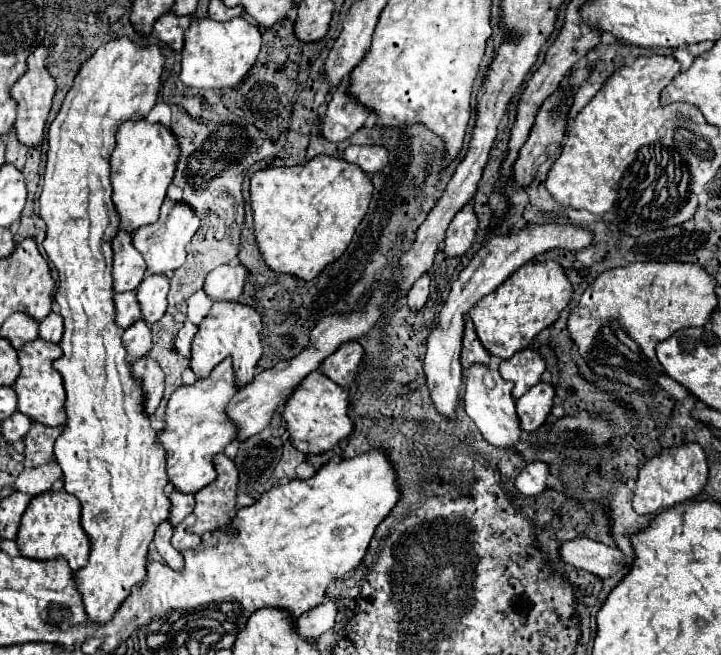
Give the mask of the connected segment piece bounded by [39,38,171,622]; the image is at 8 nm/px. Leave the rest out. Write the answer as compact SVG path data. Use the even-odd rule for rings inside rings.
M115 38L97 48L81 66L75 84L65 96L57 118L49 126L49 152L39 196L39 212L47 224L43 248L59 272L55 302L61 308L65 334L59 342L63 356L53 362L63 376L67 392L67 428L55 442L55 456L63 470L65 490L73 494L81 506L81 524L91 540L91 554L85 568L75 576L79 592L85 600L85 610L93 622L107 622L129 596L133 584L145 578L147 552L157 526L167 520L171 502L165 494L167 454L159 444L159 432L151 426L151 416L163 398L163 370L151 356L141 356L133 362L133 372L123 346L123 328L115 322L115 290L113 290L113 248L111 240L119 232L121 216L111 200L113 188L109 178L109 160L115 150L115 134L123 120L145 118L157 102L161 74L165 66L163 48L159 44L139 46L129 38Z

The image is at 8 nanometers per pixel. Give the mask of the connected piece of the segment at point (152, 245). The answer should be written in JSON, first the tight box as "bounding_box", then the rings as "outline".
{"bounding_box":[133,200,201,274],"outline":[[[165,200],[161,206],[161,216],[155,224],[143,226],[133,234],[133,246],[143,254],[145,262],[147,262],[147,270],[153,274],[169,274],[175,272],[177,268],[181,268],[185,264],[187,258],[187,244],[191,242],[193,234],[197,232],[201,220],[199,216],[191,210],[191,206],[187,206],[185,202],[173,202],[173,200]]]}

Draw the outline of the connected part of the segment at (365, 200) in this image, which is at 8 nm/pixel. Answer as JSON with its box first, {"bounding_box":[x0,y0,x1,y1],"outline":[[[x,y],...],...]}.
{"bounding_box":[251,154,373,280],"outline":[[[319,154],[303,166],[255,172],[251,176],[251,208],[255,238],[267,266],[303,280],[315,278],[345,252],[367,212],[371,194],[373,182],[367,172],[359,170],[357,164],[327,154]]]}

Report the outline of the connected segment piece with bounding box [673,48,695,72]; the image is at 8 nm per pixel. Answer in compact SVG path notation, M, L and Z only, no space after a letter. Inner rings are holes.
M679 48L679 50L675 50L675 54L673 54L673 56L679 60L681 64L681 72L688 70L691 64L695 62L695 56L693 56L687 48Z

